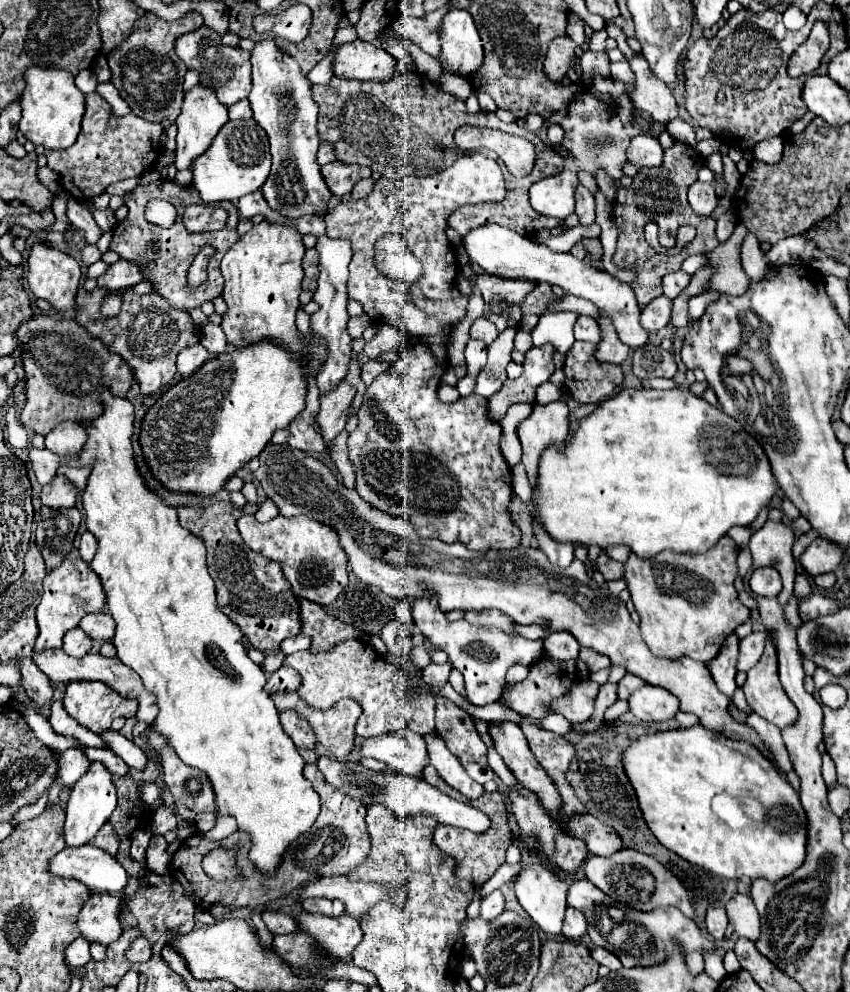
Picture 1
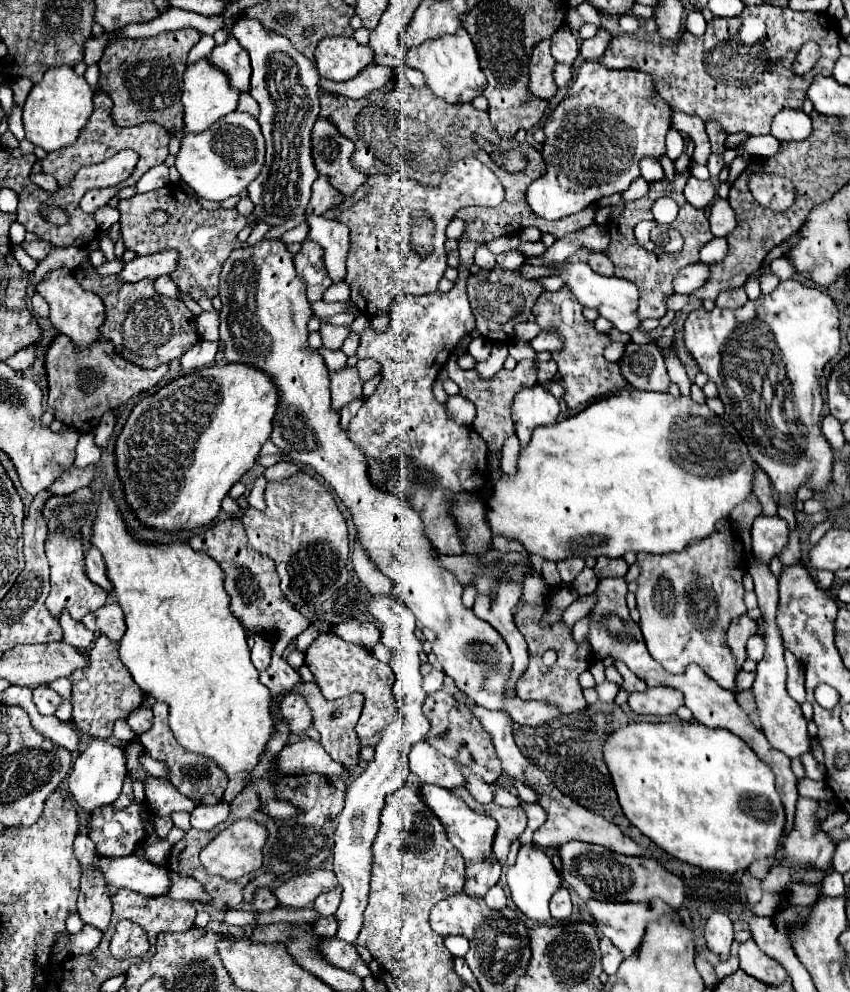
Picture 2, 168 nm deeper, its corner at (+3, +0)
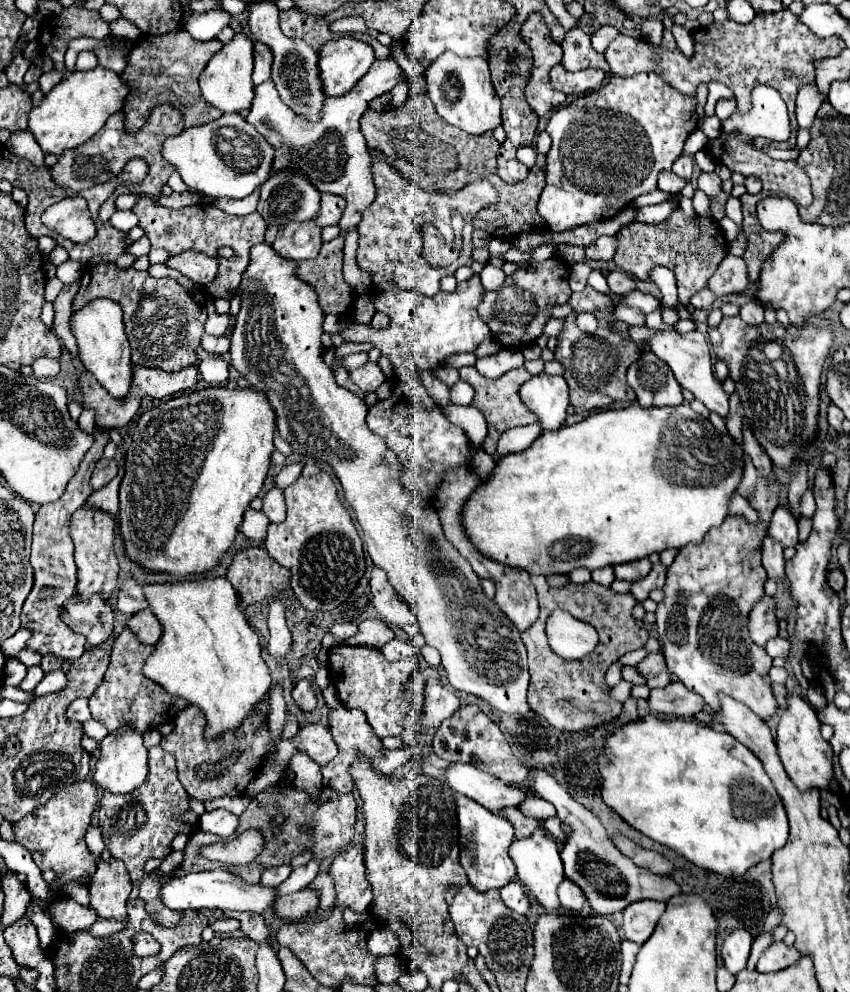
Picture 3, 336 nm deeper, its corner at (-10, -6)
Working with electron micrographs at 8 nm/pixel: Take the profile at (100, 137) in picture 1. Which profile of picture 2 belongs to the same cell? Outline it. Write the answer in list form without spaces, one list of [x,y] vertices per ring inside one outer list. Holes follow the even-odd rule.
[[[101,90],[95,92],[93,102],[95,102],[95,112],[93,112],[93,116],[89,118],[89,122],[85,124],[85,128],[81,130],[79,138],[77,138],[71,146],[65,146],[63,150],[49,152],[47,158],[41,160],[41,168],[43,168],[45,174],[55,176],[55,180],[59,182],[59,186],[69,186],[69,182],[73,180],[73,176],[77,174],[77,170],[83,168],[83,166],[99,164],[99,162],[111,158],[113,154],[117,154],[117,152],[123,150],[123,148],[131,148],[131,150],[135,150],[135,152],[139,154],[137,168],[135,168],[135,172],[133,172],[133,176],[131,176],[129,180],[121,182],[121,184],[115,186],[115,188],[91,190],[91,192],[85,194],[85,200],[81,200],[81,208],[83,208],[85,212],[89,212],[89,214],[93,214],[97,208],[105,206],[113,196],[117,196],[117,192],[119,192],[121,188],[125,188],[125,186],[135,186],[137,180],[139,180],[149,168],[161,164],[161,162],[167,158],[167,154],[169,154],[167,146],[169,146],[169,138],[171,138],[171,132],[165,130],[163,126],[159,126],[157,122],[143,122],[143,124],[133,126],[133,128],[117,128],[117,126],[113,124],[113,118],[111,118],[113,102],[111,102],[111,98],[109,98],[107,94],[103,94]]]

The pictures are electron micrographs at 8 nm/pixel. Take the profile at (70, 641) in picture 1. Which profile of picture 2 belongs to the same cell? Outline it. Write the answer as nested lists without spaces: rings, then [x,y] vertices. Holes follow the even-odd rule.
[[[63,610],[63,614],[59,616],[59,622],[63,626],[63,642],[71,644],[77,650],[87,650],[91,646],[91,642],[95,640],[95,634],[91,634],[91,630],[87,630],[83,626],[83,622],[77,622],[71,618],[71,614],[67,614],[67,610]]]

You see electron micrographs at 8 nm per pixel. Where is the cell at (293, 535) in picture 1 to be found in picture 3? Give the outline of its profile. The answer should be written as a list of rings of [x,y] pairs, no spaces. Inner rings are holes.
[[[326,472],[310,478],[300,476],[292,486],[284,488],[284,502],[286,520],[268,526],[264,548],[270,558],[292,572],[292,590],[306,610],[334,610],[364,576],[362,540],[354,522]]]

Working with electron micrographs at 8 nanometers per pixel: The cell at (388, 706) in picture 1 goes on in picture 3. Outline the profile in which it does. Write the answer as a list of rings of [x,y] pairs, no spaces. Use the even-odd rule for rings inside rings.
[[[334,646],[328,654],[328,670],[330,680],[338,690],[338,698],[348,708],[364,710],[368,724],[372,726],[378,738],[400,736],[404,722],[400,710],[408,706],[408,696],[404,696],[404,684],[408,684],[408,676],[412,676],[418,666],[418,658],[410,656],[400,662],[388,662],[380,650],[368,646]]]

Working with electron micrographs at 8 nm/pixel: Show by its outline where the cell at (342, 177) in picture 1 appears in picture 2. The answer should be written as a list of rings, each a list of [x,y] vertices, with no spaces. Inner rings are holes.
[[[319,176],[315,182],[313,182],[313,196],[311,196],[311,202],[305,210],[305,214],[325,214],[329,208],[341,204],[345,200],[345,196],[335,190],[333,186],[329,186],[329,180]]]

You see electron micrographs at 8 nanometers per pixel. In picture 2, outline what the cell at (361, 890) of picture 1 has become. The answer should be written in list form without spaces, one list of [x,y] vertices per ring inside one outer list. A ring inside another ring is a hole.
[[[313,870],[307,874],[293,876],[285,880],[279,888],[275,888],[275,898],[283,908],[305,908],[309,906],[321,892],[335,888],[337,876],[329,870]]]

